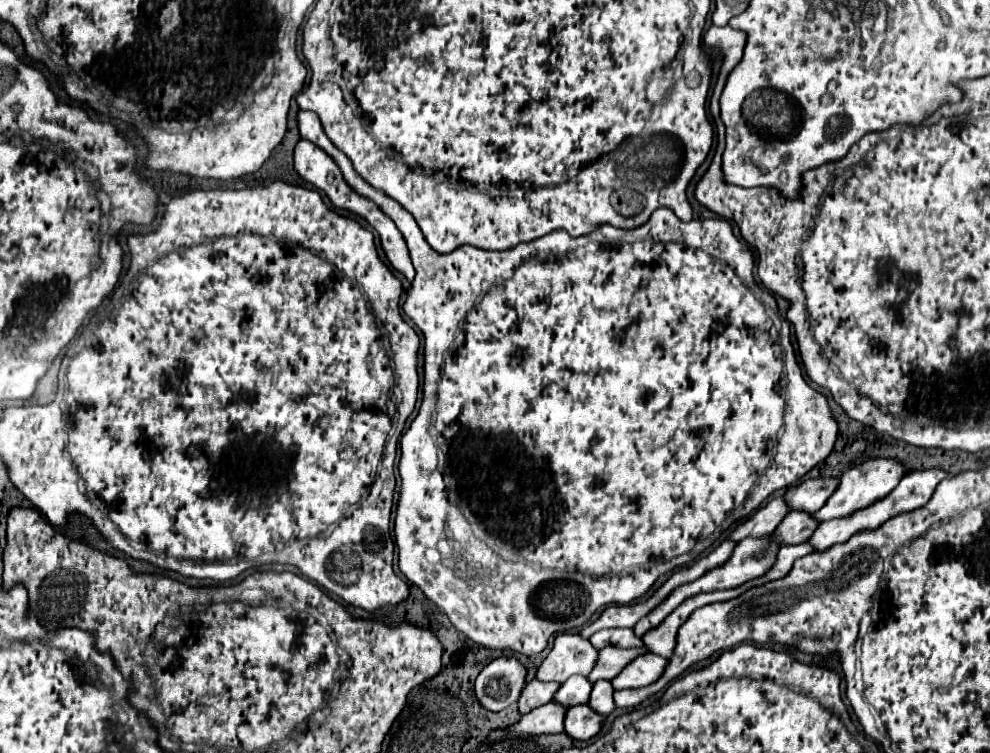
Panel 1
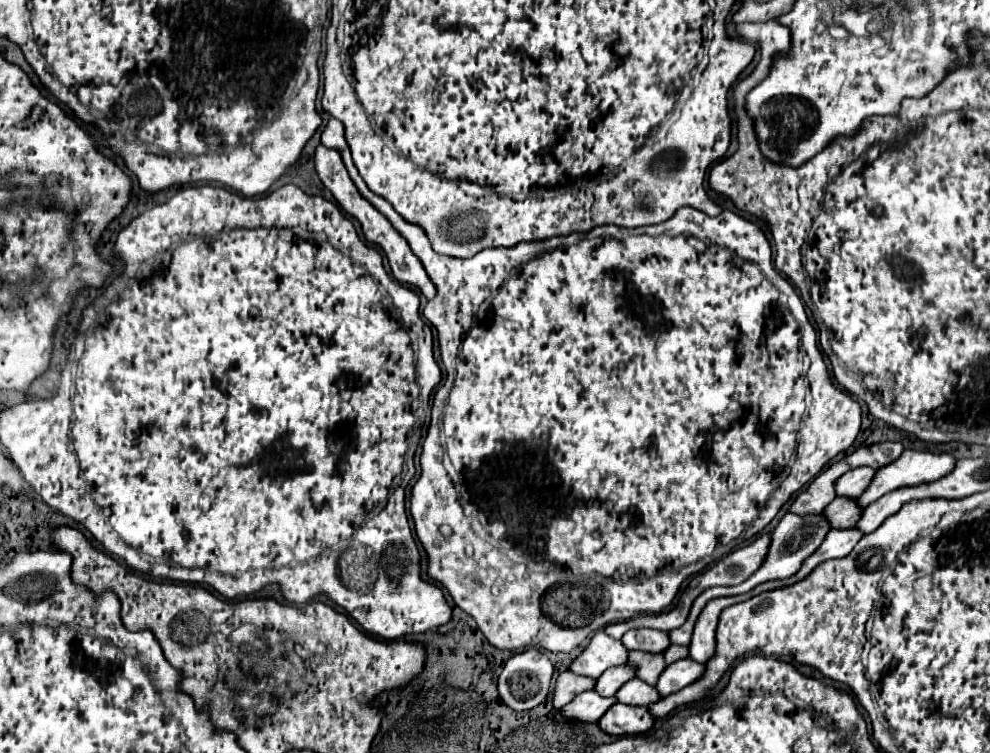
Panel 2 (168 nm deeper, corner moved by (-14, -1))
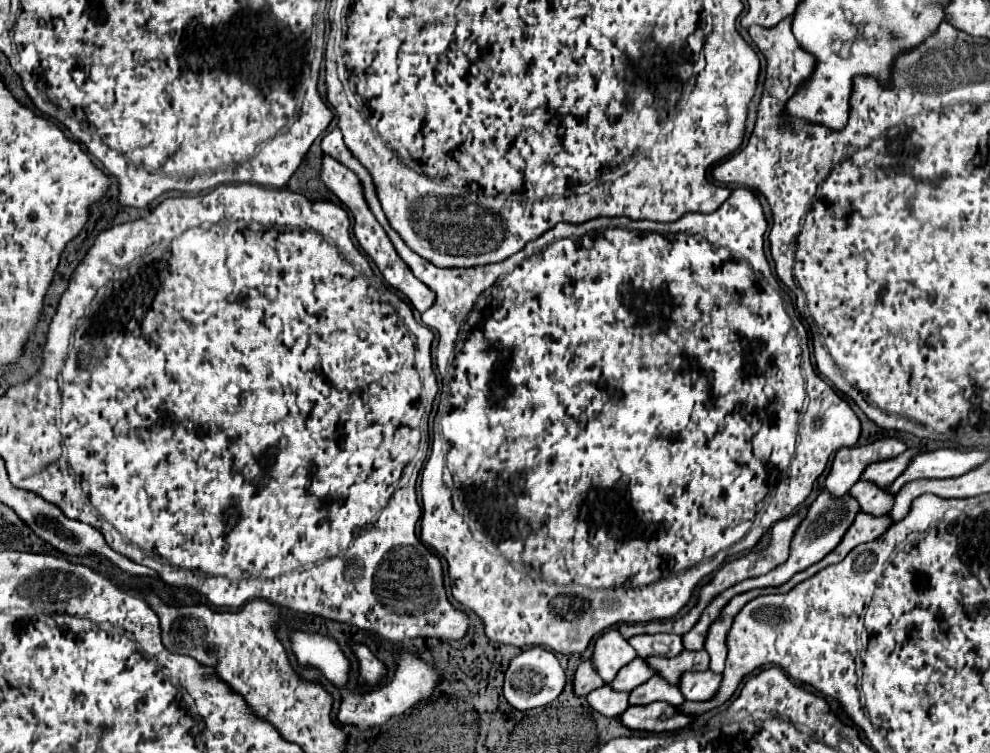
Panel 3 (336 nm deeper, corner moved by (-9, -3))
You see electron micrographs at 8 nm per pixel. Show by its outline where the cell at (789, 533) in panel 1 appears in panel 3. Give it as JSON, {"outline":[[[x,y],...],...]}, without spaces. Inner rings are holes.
{"outline":[[[859,480],[851,492],[851,496],[855,496],[861,504],[863,512],[881,516],[885,512],[889,512],[889,508],[893,508],[893,494],[885,492],[885,488],[879,488],[877,484],[869,482],[869,480]]]}

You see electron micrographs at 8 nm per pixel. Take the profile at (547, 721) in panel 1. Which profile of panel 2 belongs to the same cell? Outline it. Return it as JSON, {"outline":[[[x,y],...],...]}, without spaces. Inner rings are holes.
{"outline":[[[594,690],[578,694],[570,704],[566,704],[560,714],[566,720],[578,720],[578,722],[598,722],[600,716],[616,704],[616,698],[602,698]]]}

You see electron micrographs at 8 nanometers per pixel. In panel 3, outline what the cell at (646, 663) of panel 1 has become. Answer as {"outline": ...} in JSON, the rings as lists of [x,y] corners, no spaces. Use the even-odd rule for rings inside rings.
{"outline":[[[707,670],[707,672],[685,672],[679,688],[681,688],[685,700],[705,702],[717,694],[719,684],[721,684],[721,676],[717,676],[711,670]]]}

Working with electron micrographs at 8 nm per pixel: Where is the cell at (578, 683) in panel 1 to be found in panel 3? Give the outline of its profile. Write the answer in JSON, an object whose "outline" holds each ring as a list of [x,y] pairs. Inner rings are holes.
{"outline":[[[635,658],[631,664],[623,666],[617,674],[617,678],[609,684],[611,688],[617,688],[619,692],[631,692],[633,688],[641,686],[643,682],[647,682],[649,678],[653,678],[657,672],[653,672],[653,668],[649,668],[649,664],[645,664],[645,658]]]}

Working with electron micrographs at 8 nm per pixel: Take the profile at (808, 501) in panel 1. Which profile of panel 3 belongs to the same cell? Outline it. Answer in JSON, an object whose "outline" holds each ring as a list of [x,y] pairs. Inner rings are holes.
{"outline":[[[909,448],[909,450],[905,450],[901,456],[897,456],[897,458],[893,458],[893,460],[881,460],[881,462],[877,462],[877,464],[871,464],[865,472],[863,472],[863,480],[871,480],[871,482],[875,482],[877,486],[881,486],[881,488],[887,488],[889,484],[893,484],[893,480],[897,478],[897,476],[901,476],[901,472],[905,472],[905,468],[909,466],[909,460],[913,458],[913,456],[917,456],[917,454],[921,454],[921,450],[917,450],[917,448]]]}

